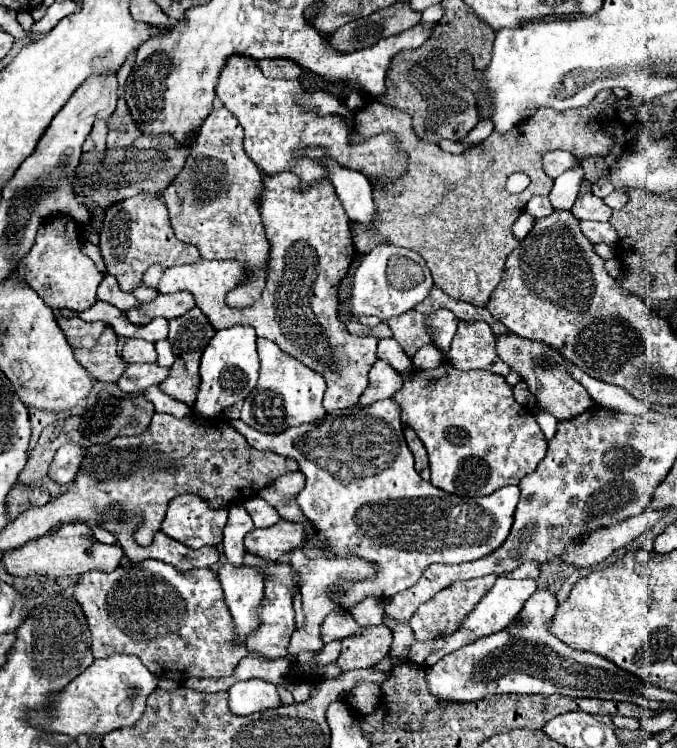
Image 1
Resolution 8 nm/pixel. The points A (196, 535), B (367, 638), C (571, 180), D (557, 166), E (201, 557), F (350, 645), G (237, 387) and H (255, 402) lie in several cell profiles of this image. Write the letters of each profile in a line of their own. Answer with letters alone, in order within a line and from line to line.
A
B F
C
D
E
G
H

